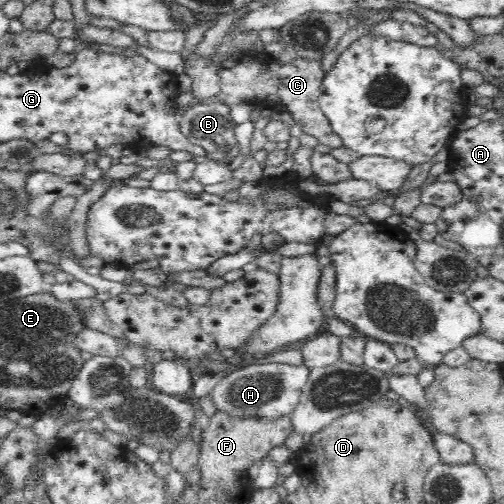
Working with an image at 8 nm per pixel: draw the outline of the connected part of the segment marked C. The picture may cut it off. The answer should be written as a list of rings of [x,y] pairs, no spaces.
[[[298,57],[289,64],[264,62],[264,66],[236,65],[231,69],[222,68],[218,74],[221,91],[216,100],[229,106],[247,102],[259,108],[272,108],[276,106],[276,102],[282,102],[303,133],[311,134],[318,138],[319,144],[326,144],[332,149],[342,147],[343,140],[334,132],[331,122],[319,107],[321,86],[325,77],[320,64],[318,60],[310,61]]]

